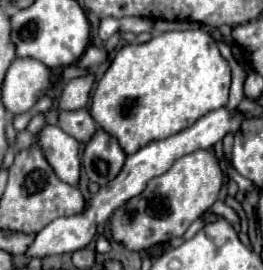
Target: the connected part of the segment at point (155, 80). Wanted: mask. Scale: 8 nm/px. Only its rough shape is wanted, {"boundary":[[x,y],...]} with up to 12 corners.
{"boundary":[[208,32],[118,50],[90,114],[130,156],[226,106]]}

